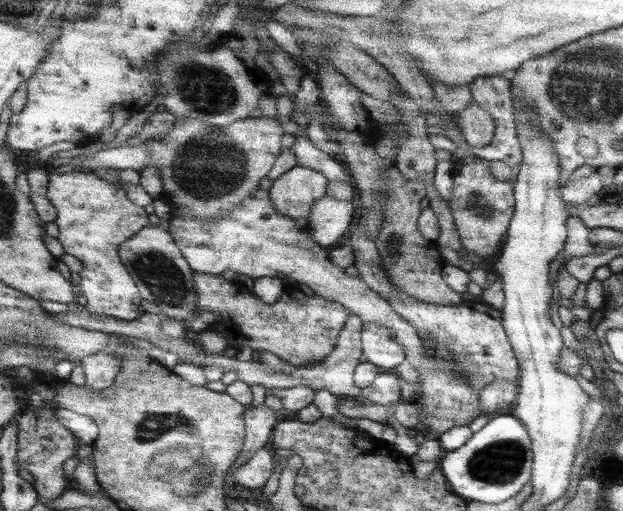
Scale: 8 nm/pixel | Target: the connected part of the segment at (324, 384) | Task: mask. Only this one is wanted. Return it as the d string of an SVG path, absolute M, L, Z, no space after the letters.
M359 316L349 318L349 324L345 326L345 332L341 334L341 342L337 342L337 350L333 350L333 354L329 354L329 358L325 358L323 364L319 364L319 366L303 368L303 370L295 370L291 374L285 374L285 372L273 372L269 366L261 364L261 362L239 362L237 364L239 380L249 384L249 386L263 386L263 388L267 388L267 392L289 390L289 388L305 388L307 386L313 392L327 390L337 398L361 400L363 390L357 388L355 374L357 374L357 368L361 366L359 358L365 356L365 352L363 352L363 324L365 324L365 320L361 320Z

